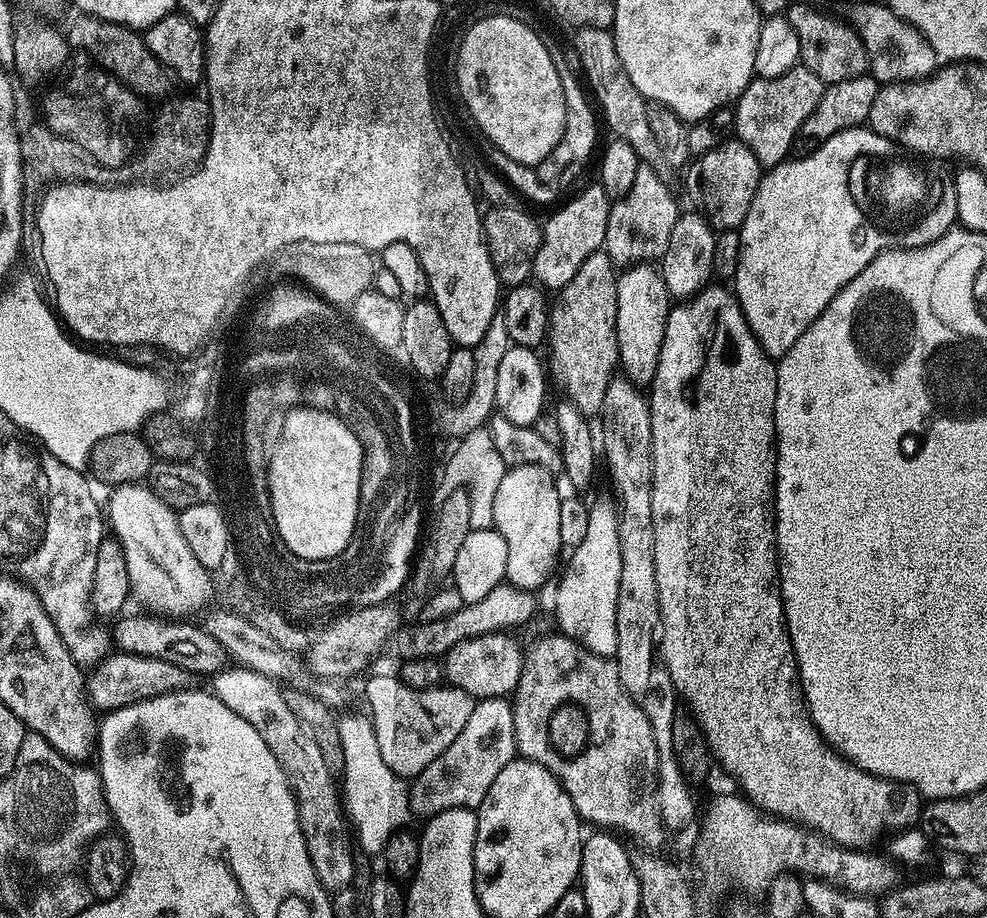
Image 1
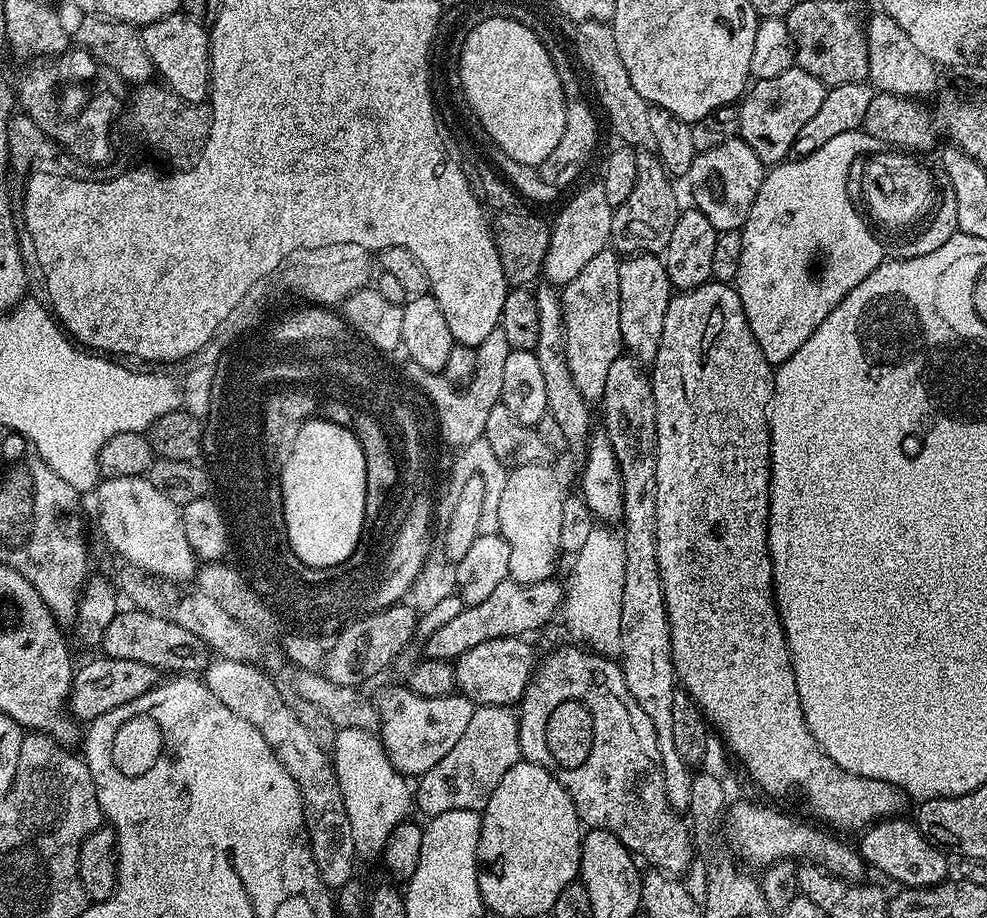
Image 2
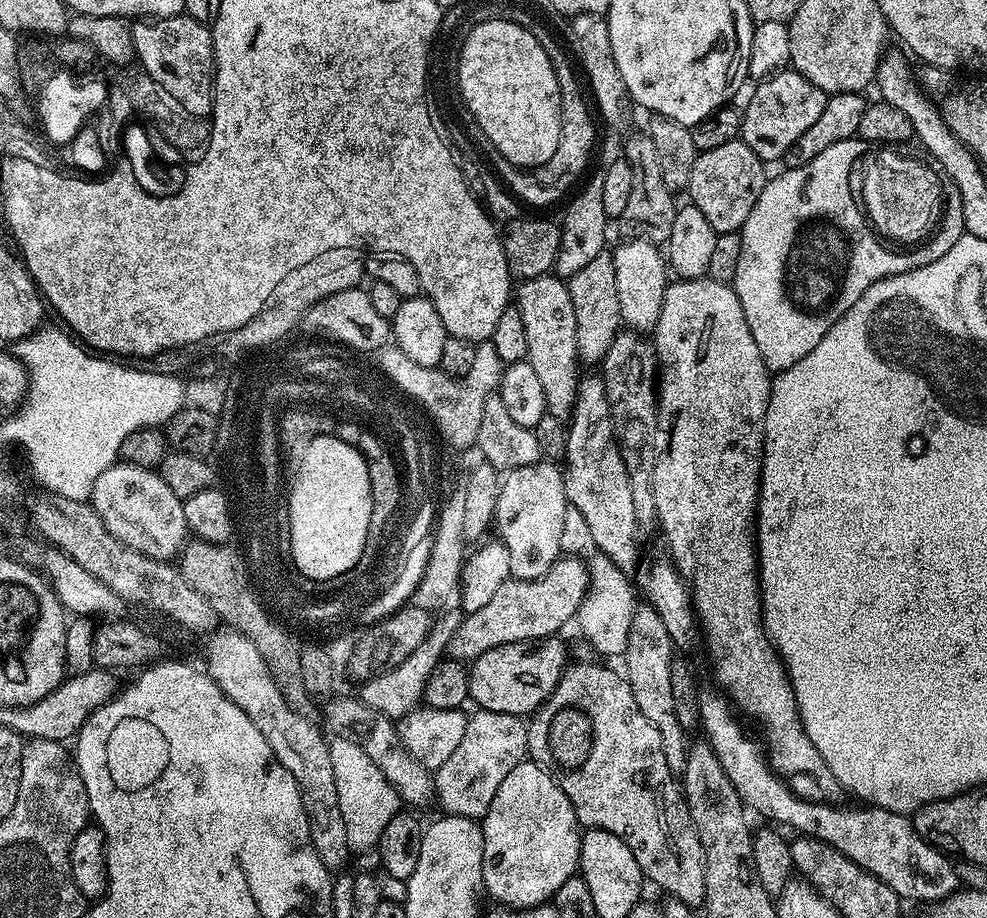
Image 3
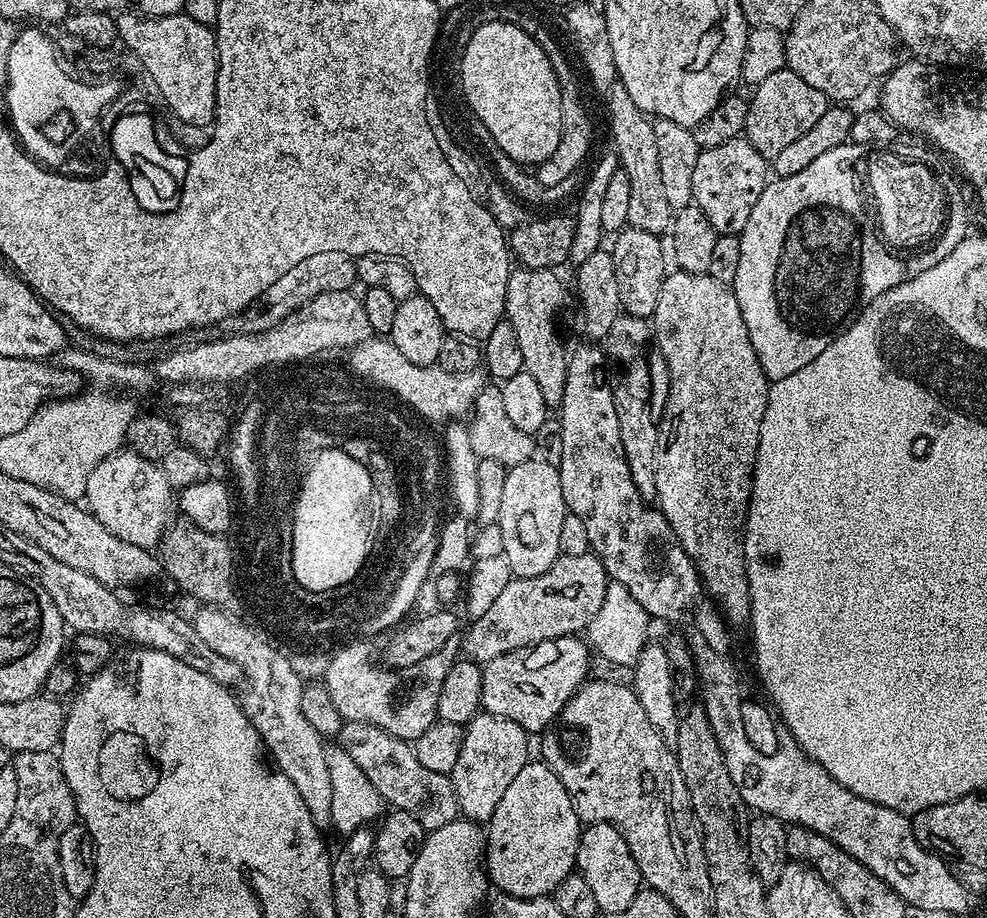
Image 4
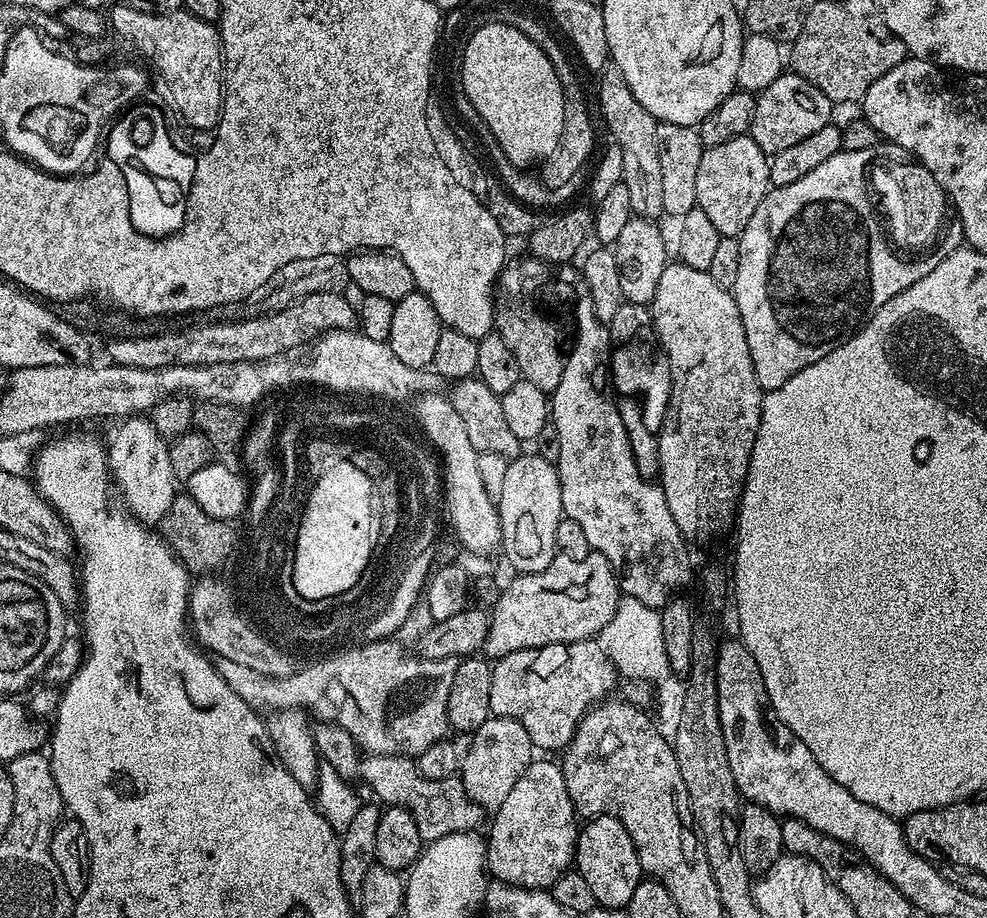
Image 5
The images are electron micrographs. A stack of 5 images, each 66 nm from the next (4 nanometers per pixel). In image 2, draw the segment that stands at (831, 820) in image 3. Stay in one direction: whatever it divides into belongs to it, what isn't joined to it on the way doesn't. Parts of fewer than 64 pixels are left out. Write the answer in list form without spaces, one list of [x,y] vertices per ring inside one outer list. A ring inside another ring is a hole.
[[[889,818],[863,829],[858,851],[865,865],[873,864],[878,871],[897,880],[897,885],[906,888],[929,888],[949,879],[945,853],[929,837],[923,836],[911,819],[904,819]]]

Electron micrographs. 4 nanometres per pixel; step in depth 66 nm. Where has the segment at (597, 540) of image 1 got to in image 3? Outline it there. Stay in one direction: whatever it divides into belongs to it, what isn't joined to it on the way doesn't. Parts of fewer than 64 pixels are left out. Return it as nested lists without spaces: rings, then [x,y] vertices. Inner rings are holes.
[[[596,554],[591,559],[587,561],[589,589],[578,613],[580,632],[588,639],[588,644],[594,651],[601,652],[604,656],[620,658],[628,649],[628,631],[632,615],[638,607],[638,596],[634,591],[633,581],[632,584],[628,581],[631,579],[614,566],[611,558]]]

